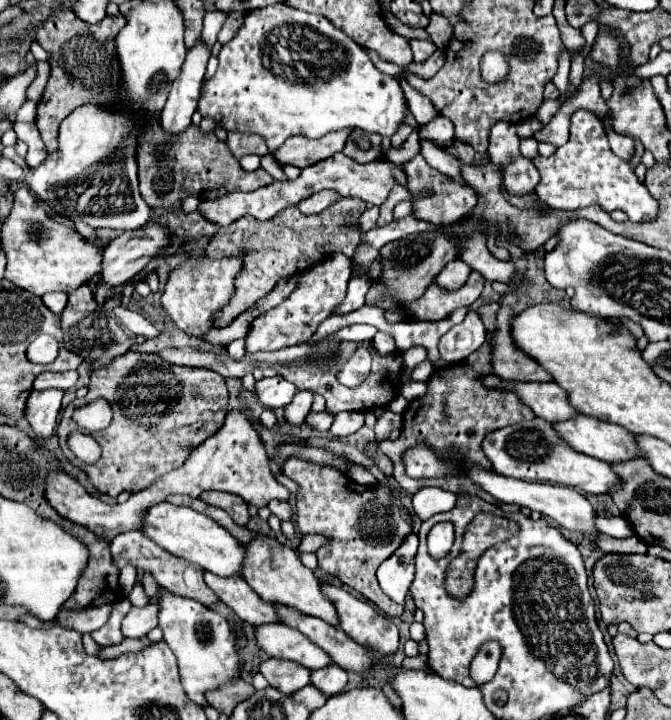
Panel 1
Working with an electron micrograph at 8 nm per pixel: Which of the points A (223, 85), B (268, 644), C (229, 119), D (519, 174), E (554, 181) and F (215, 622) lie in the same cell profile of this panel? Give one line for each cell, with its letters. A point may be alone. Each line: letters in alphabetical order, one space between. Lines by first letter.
A C
B
D
E
F

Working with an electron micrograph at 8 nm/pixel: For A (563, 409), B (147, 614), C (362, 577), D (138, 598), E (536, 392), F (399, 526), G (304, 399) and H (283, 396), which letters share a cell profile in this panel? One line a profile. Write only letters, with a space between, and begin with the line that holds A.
A E
B
C F
D
G
H

